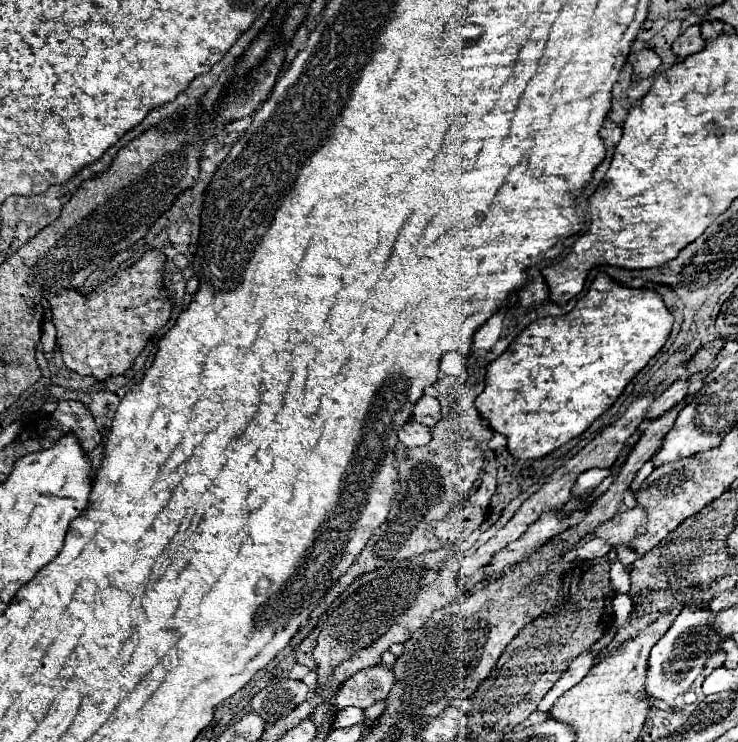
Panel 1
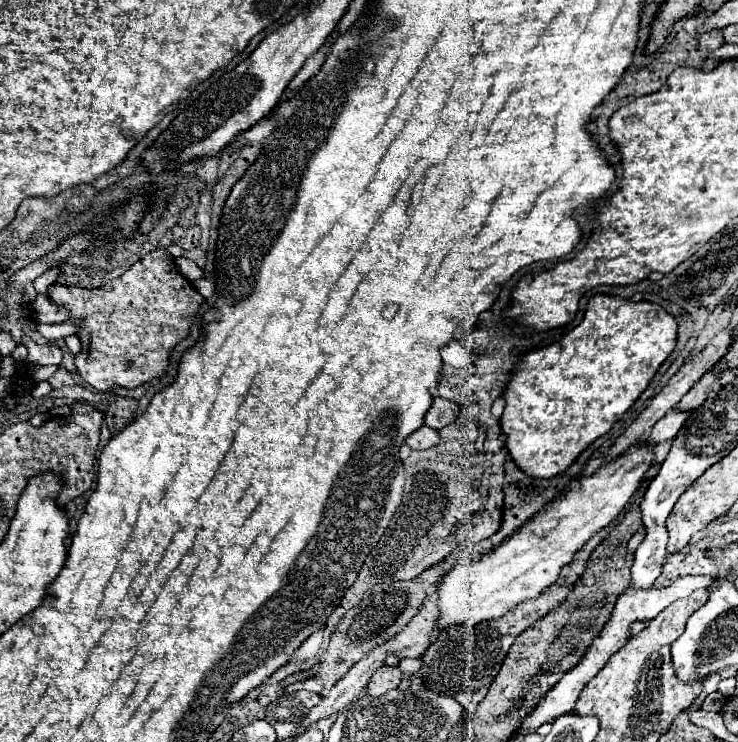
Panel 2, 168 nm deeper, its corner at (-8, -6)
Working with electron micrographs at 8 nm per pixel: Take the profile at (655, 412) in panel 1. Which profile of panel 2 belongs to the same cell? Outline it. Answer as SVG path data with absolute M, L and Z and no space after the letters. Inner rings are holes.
M706 372L688 392L686 396L680 400L680 404L676 406L676 410L680 412L692 412L696 410L704 400L714 398L720 392L722 384L718 382L718 376L714 376L712 372Z

